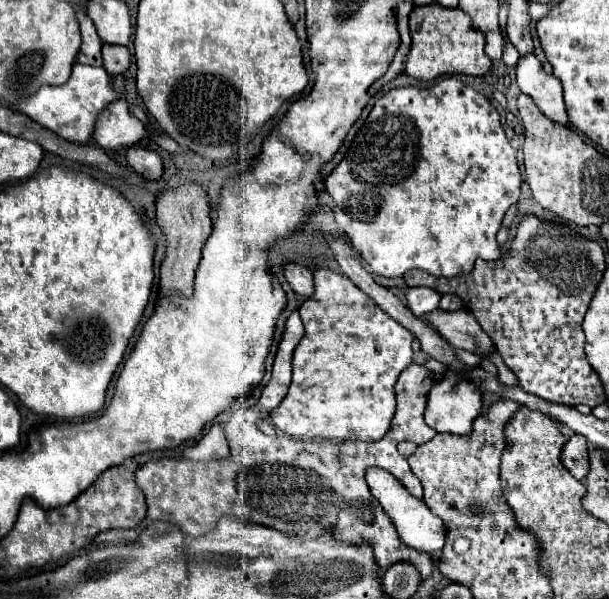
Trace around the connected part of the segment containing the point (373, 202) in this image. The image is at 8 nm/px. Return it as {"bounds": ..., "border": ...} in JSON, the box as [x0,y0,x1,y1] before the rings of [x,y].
{"bounds":[324,77,520,277],"border":[[[446,77],[440,83],[420,89],[420,87],[394,87],[388,93],[384,93],[372,107],[366,123],[356,133],[356,137],[350,143],[350,149],[346,151],[344,159],[336,165],[336,169],[324,179],[326,193],[334,199],[334,219],[338,227],[344,231],[344,235],[352,241],[352,247],[358,251],[360,259],[368,263],[372,273],[378,273],[382,277],[402,277],[410,269],[424,269],[426,273],[432,273],[436,277],[456,277],[462,273],[470,273],[474,269],[476,259],[484,261],[496,261],[500,257],[500,247],[496,241],[496,231],[502,225],[504,213],[518,201],[520,197],[520,169],[516,163],[516,153],[506,139],[506,133],[500,123],[500,115],[496,107],[478,91],[464,85],[460,79]]]}

